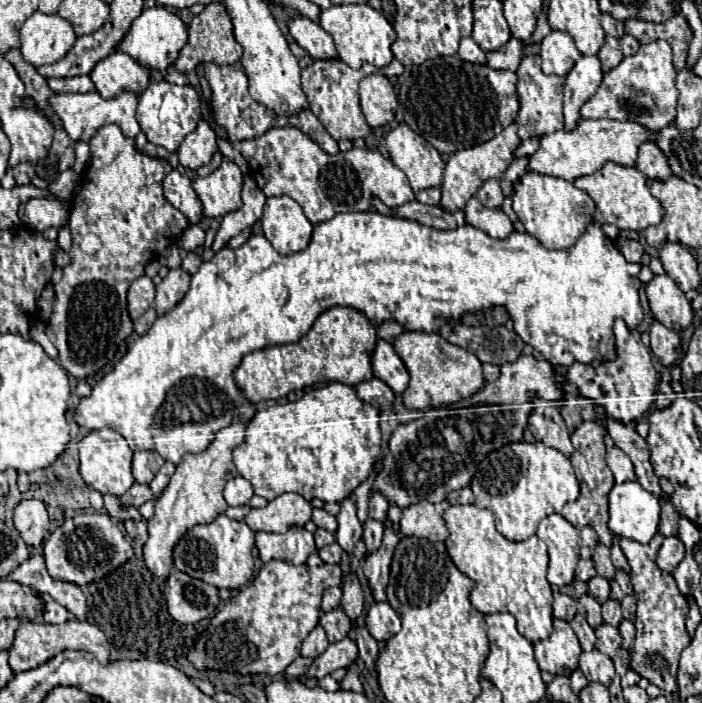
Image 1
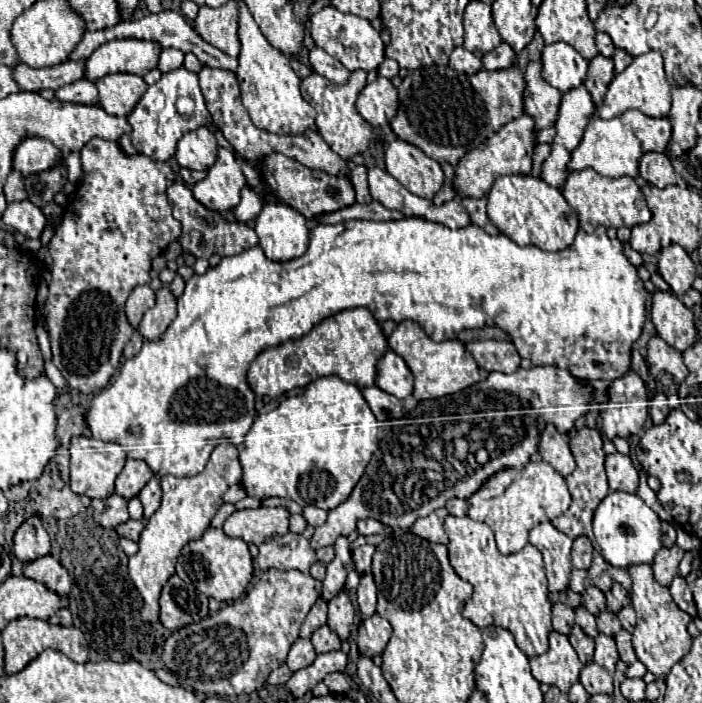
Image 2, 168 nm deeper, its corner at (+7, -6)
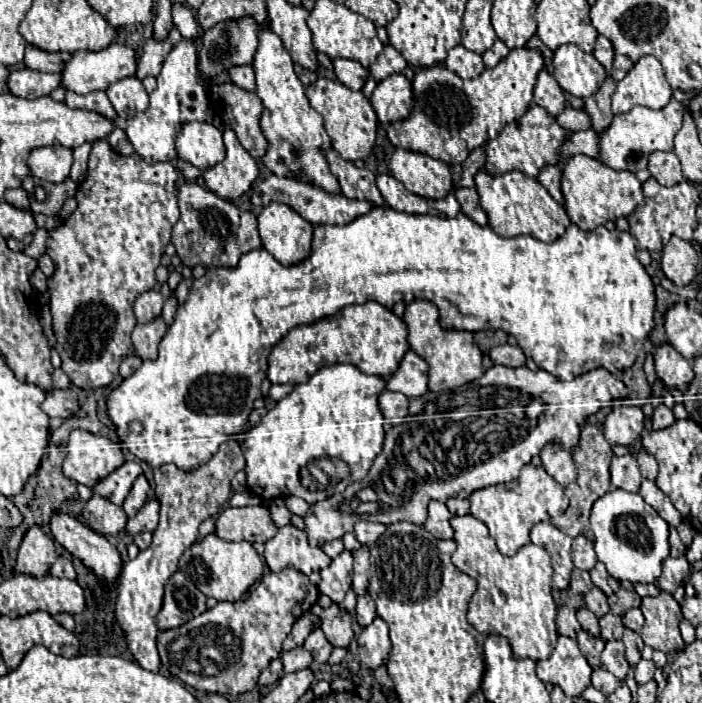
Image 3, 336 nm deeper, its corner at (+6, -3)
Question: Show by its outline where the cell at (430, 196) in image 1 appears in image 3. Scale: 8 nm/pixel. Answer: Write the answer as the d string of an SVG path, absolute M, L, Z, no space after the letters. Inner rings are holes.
M483 146L476 148L473 154L469 154L468 158L463 164L463 172L461 172L461 180L453 186L453 190L459 187L475 187L475 174L481 170L485 163L485 153Z

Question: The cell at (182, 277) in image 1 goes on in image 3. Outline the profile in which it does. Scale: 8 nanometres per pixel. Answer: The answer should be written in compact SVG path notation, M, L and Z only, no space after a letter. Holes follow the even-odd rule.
M155 318L153 322L147 324L137 324L131 332L131 340L133 340L133 348L135 352L143 358L143 360L155 360L157 358L157 346L161 342L161 338L167 332L167 324L163 322L163 318Z

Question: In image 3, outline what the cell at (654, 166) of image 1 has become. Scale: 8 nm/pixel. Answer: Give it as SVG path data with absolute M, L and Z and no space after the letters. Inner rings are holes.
M653 152L647 170L661 186L673 186L683 180L681 164L673 152Z

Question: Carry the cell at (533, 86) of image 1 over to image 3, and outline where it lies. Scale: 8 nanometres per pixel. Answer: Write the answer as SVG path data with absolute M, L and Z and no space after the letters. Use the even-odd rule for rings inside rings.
M545 68L537 76L532 102L545 108L551 116L558 116L565 108L564 90Z

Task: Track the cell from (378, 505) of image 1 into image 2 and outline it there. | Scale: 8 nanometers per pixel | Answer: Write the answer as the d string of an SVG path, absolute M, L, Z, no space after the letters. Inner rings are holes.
M362 519L356 523L356 529L358 529L358 535L378 535L378 533L384 533L384 525L376 519Z

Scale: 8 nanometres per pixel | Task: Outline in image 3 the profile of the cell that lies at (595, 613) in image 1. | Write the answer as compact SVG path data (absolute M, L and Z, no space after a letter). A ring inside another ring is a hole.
M585 606L579 608L577 610L577 620L579 620L583 630L587 630L593 636L599 636L599 622L597 622L597 616L591 610L587 610Z

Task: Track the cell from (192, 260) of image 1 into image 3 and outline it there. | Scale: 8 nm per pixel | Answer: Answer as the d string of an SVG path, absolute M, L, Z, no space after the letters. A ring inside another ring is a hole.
M171 292L171 296L165 300L165 306L163 306L163 320L165 320L167 324L171 324L175 312L177 312L177 298L175 298L175 294Z

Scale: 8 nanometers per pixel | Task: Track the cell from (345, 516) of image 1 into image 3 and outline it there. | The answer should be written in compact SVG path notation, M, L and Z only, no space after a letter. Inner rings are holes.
M343 550L325 570L321 570L319 592L329 596L333 602L341 604L345 592L351 588L351 572L353 572L353 556L349 550Z

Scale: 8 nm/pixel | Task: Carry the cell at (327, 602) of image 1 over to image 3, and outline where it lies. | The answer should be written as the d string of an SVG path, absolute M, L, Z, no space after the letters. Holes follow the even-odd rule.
M305 612L305 614L295 622L291 634L289 634L287 640L283 642L283 650L291 650L291 648L301 646L301 644L305 642L305 638L309 636L309 632L311 632L313 628L317 628L317 622L319 622L319 618L317 618L313 612Z

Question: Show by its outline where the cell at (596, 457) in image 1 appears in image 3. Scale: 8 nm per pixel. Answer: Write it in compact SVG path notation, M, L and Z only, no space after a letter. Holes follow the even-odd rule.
M587 424L581 430L581 440L579 440L577 448L573 450L573 462L575 462L575 468L577 468L577 480L567 486L570 504L567 510L565 510L565 514L560 516L555 522L554 517L550 520L555 527L563 530L565 534L569 534L571 538L583 534L590 540L594 540L594 535L590 530L590 512L593 502L599 496L609 492L609 486L611 486L609 484L609 464L611 464L611 458L613 458L613 452L611 452L609 442L603 438L601 428L597 428L595 424Z

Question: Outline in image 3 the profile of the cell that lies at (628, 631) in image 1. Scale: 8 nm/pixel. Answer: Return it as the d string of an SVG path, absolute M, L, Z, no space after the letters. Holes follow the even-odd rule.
M625 630L623 632L623 644L625 644L625 656L627 656L627 662L631 664L631 668L635 668L635 664L641 660L641 648L643 648L643 642L641 642L641 636L633 630Z

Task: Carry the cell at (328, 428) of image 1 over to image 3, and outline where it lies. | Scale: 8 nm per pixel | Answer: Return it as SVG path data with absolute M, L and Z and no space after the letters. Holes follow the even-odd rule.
M333 364L321 368L309 382L297 384L289 396L279 400L275 408L271 408L263 420L245 432L241 442L241 450L245 454L247 466L247 488L263 498L271 500L277 496L299 496L309 504L317 504L335 492L343 492L347 484L363 480L383 446L383 414L377 406L377 396L385 390L385 382L379 376L363 374L353 364ZM333 458L339 458L347 464L349 476L337 480L335 468L331 464Z

